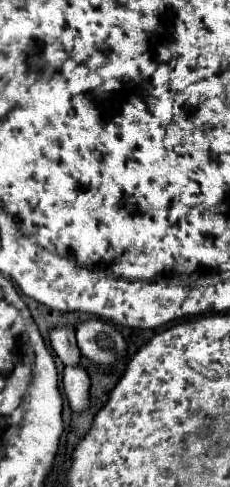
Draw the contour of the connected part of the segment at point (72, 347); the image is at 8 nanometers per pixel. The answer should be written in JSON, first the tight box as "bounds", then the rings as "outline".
{"bounds":[51,327,81,365],"outline":[[[59,327],[51,331],[51,347],[55,349],[57,357],[63,361],[63,365],[79,365],[81,351],[75,341],[75,329],[73,327]]]}

